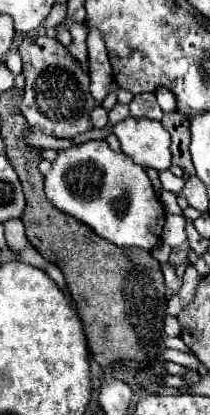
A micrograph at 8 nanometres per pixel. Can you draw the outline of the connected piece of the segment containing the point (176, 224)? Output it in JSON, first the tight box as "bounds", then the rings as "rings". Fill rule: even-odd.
{"bounds":[163,214,187,246],"rings":[[[167,214],[165,218],[165,226],[163,226],[163,242],[169,246],[179,246],[187,240],[185,236],[185,218],[183,216],[173,216]]]}

